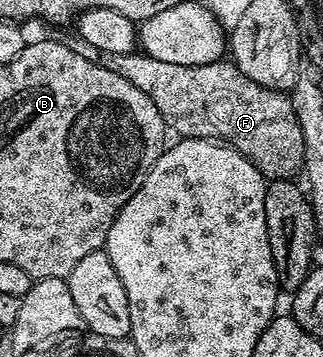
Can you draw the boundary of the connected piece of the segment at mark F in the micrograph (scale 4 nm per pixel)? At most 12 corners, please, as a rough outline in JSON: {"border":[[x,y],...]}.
{"border":[[20,21],[126,78],[176,137],[239,150],[269,180],[304,167],[284,91],[232,61],[180,66],[100,52],[76,31]]}

